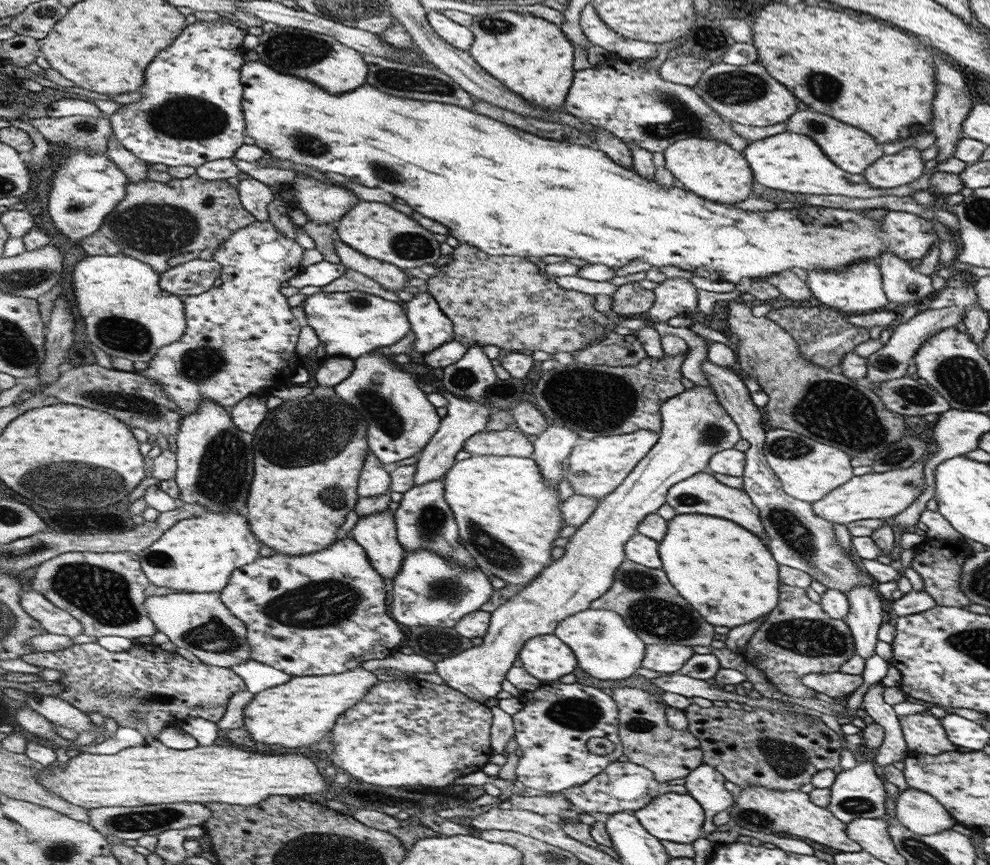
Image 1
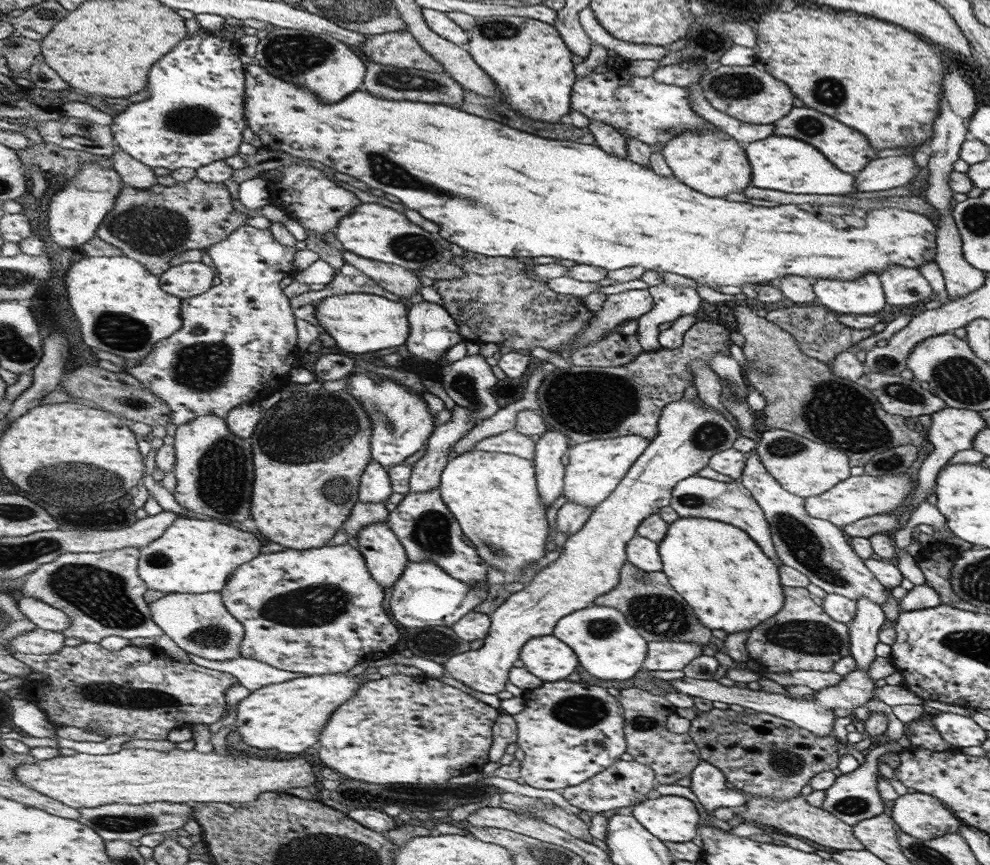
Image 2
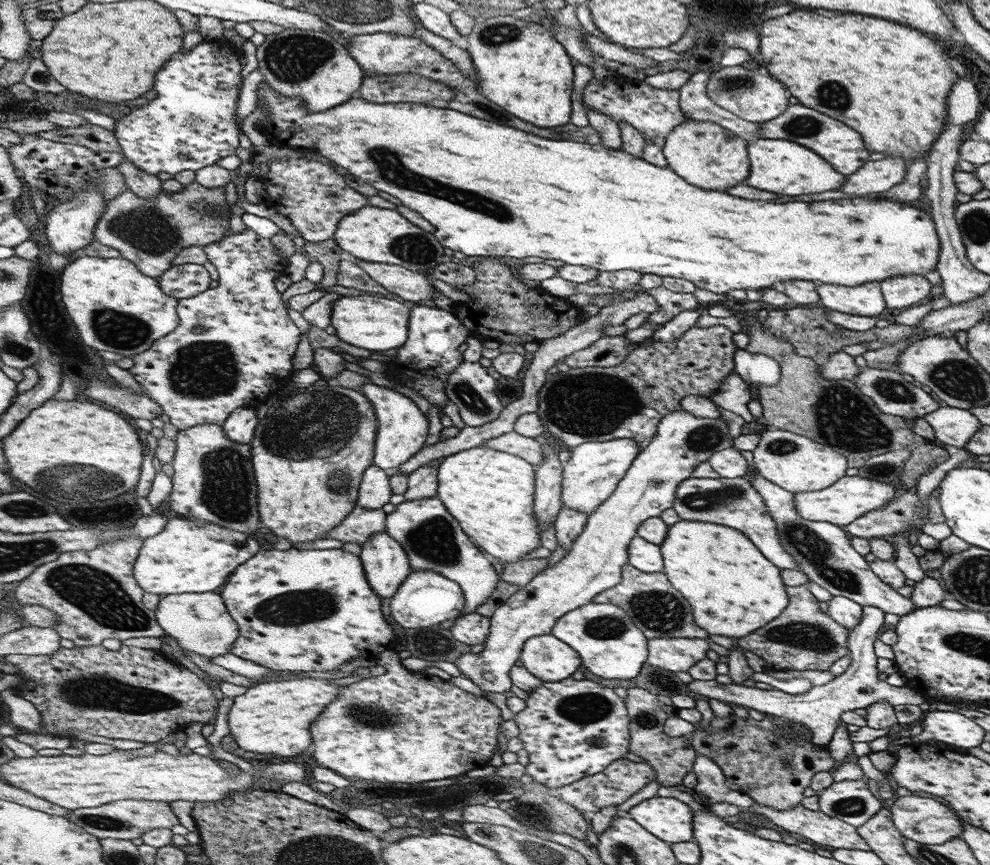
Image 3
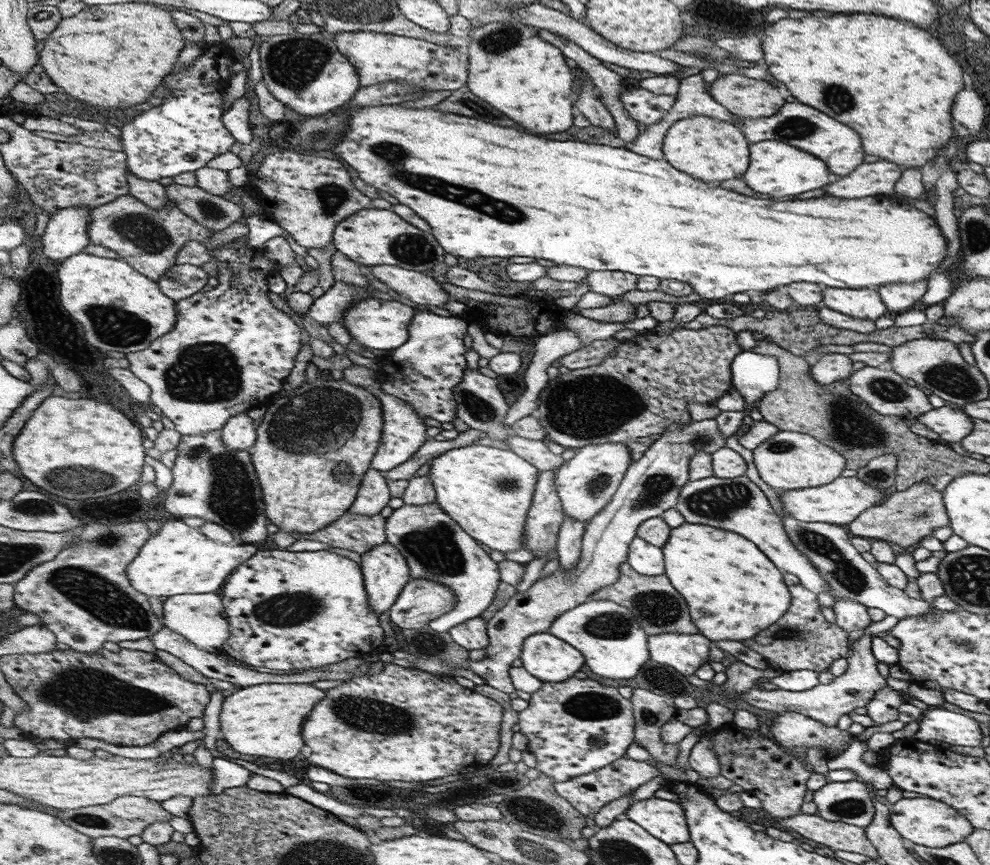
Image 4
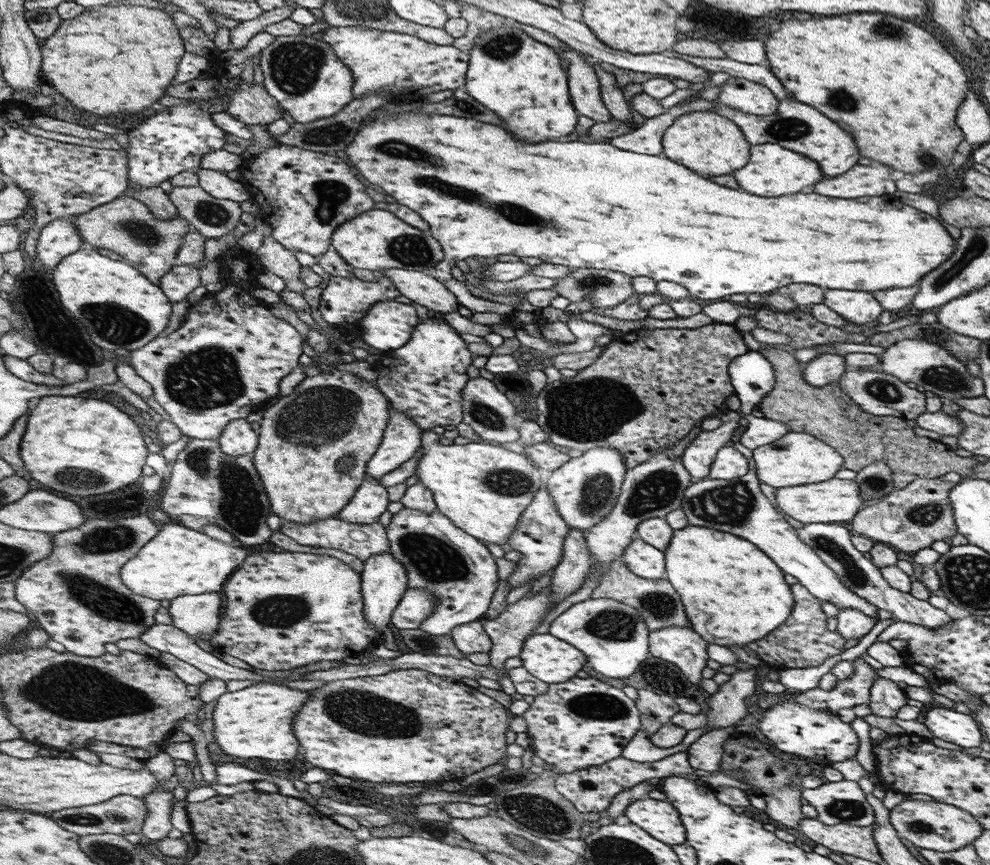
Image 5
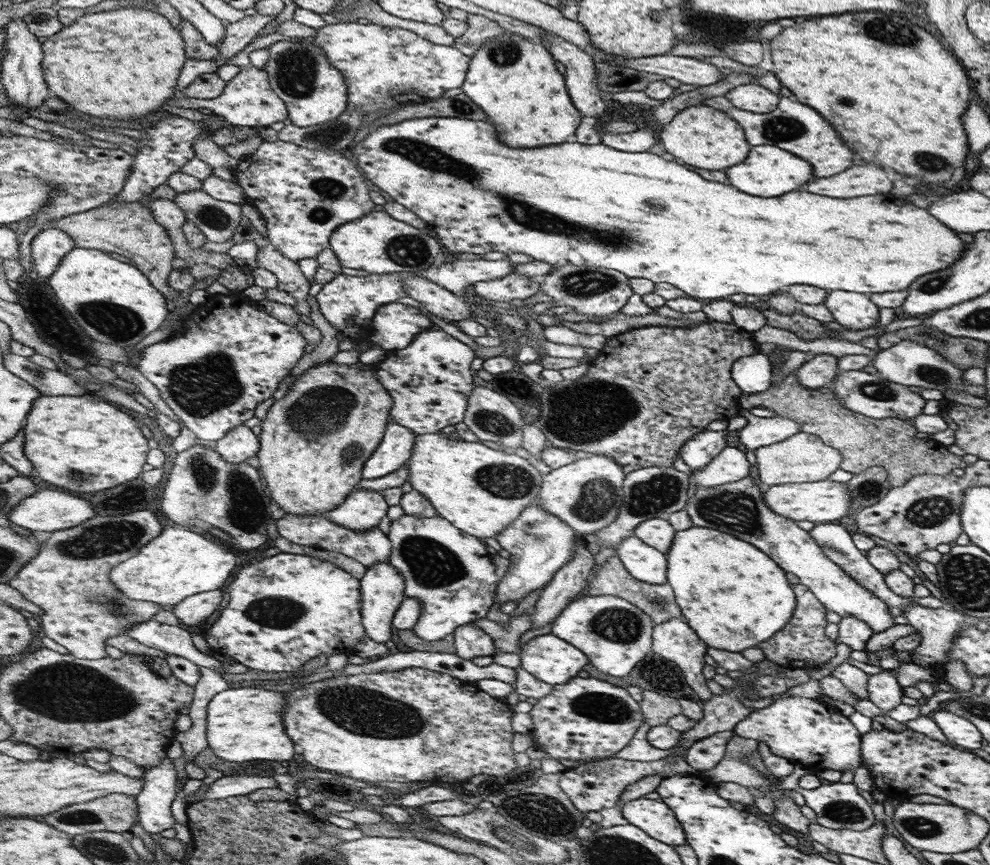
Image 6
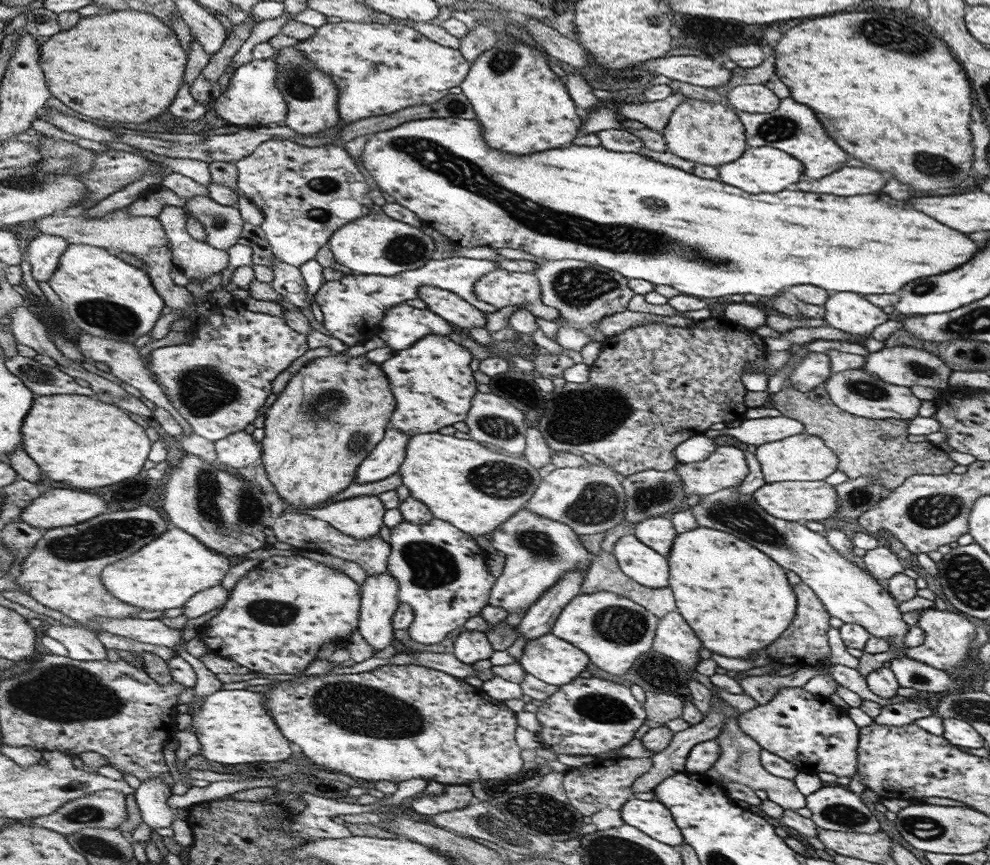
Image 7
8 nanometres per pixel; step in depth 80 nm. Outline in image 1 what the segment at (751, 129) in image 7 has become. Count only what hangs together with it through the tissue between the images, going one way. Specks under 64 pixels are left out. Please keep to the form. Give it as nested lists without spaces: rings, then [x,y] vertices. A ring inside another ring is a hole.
[[[796,111],[786,124],[788,132],[812,136],[812,140],[820,140],[820,148],[824,148],[824,152],[828,152],[828,156],[832,156],[832,160],[840,164],[839,168],[844,168],[851,174],[863,174],[872,163],[876,163],[884,155],[883,144],[880,144],[871,134],[866,134],[860,128],[848,126],[832,116],[824,116],[820,112]]]

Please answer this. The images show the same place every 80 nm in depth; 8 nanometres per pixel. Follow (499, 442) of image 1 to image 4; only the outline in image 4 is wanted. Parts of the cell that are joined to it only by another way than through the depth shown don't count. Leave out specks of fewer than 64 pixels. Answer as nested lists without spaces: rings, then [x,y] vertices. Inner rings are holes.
[[[513,434],[512,438],[505,442],[512,452],[531,461],[540,471],[558,469],[565,462],[560,455],[552,453],[542,441],[528,440]]]

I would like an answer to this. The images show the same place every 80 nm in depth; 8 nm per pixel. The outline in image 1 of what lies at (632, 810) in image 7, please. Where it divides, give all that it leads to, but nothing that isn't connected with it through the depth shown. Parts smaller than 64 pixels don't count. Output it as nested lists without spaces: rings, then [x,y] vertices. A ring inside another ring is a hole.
[[[663,790],[662,794],[653,798],[644,808],[636,810],[635,815],[639,817],[643,827],[662,842],[670,841],[693,845],[704,835],[702,832],[704,812],[703,805],[688,793],[679,794]]]

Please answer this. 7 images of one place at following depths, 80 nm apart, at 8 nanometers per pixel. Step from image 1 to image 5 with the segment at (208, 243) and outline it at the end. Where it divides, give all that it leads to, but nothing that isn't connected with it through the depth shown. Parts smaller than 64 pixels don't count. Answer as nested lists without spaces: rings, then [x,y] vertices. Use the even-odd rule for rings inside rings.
[[[121,195],[114,202],[76,218],[75,223],[79,226],[87,247],[113,250],[156,285],[177,263],[179,248],[185,236],[191,230],[196,230],[188,219],[179,214],[168,220],[157,219],[156,214],[143,201],[130,195]]]

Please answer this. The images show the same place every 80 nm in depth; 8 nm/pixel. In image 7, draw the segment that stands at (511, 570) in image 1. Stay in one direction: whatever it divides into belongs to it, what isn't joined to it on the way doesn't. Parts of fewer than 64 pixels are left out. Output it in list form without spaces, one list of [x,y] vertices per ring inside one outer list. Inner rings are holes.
[[[438,431],[418,434],[408,440],[407,454],[399,468],[403,484],[410,491],[412,498],[424,502],[435,519],[448,521],[462,532],[472,536],[484,536],[494,532],[497,527],[512,519],[526,504],[532,500],[542,474],[526,458],[500,452],[479,442],[463,440],[453,436],[444,436]]]

